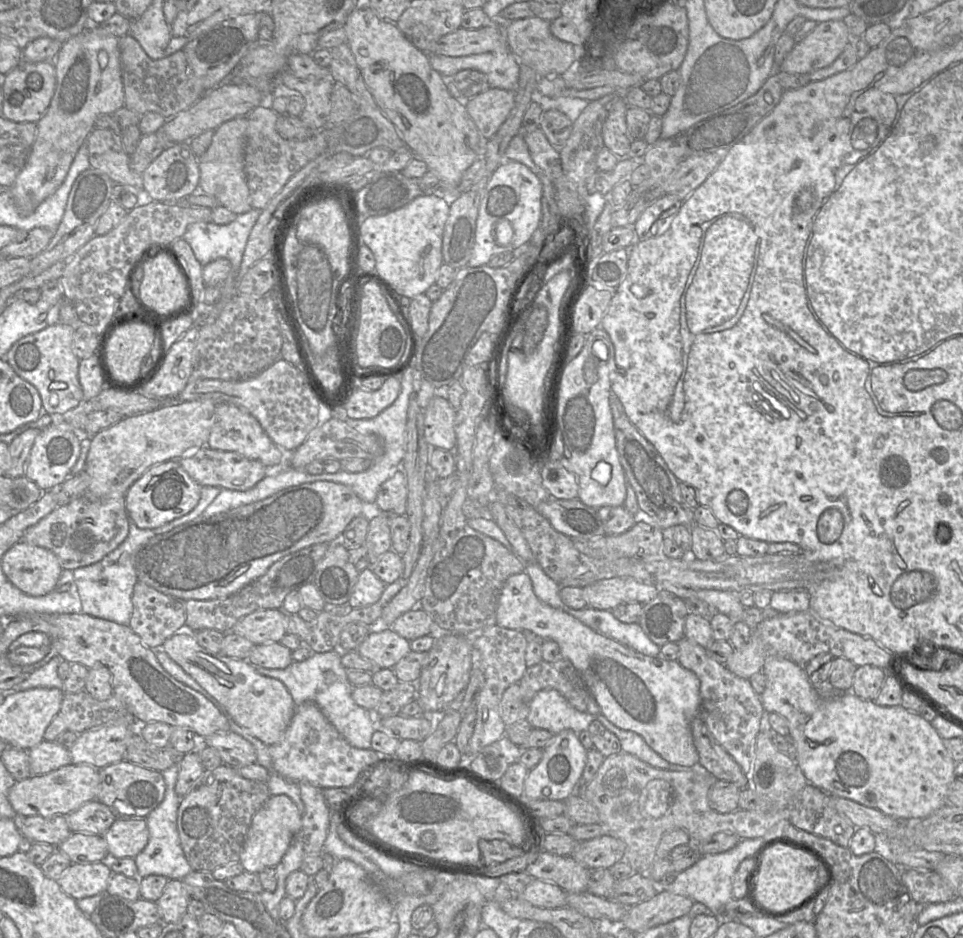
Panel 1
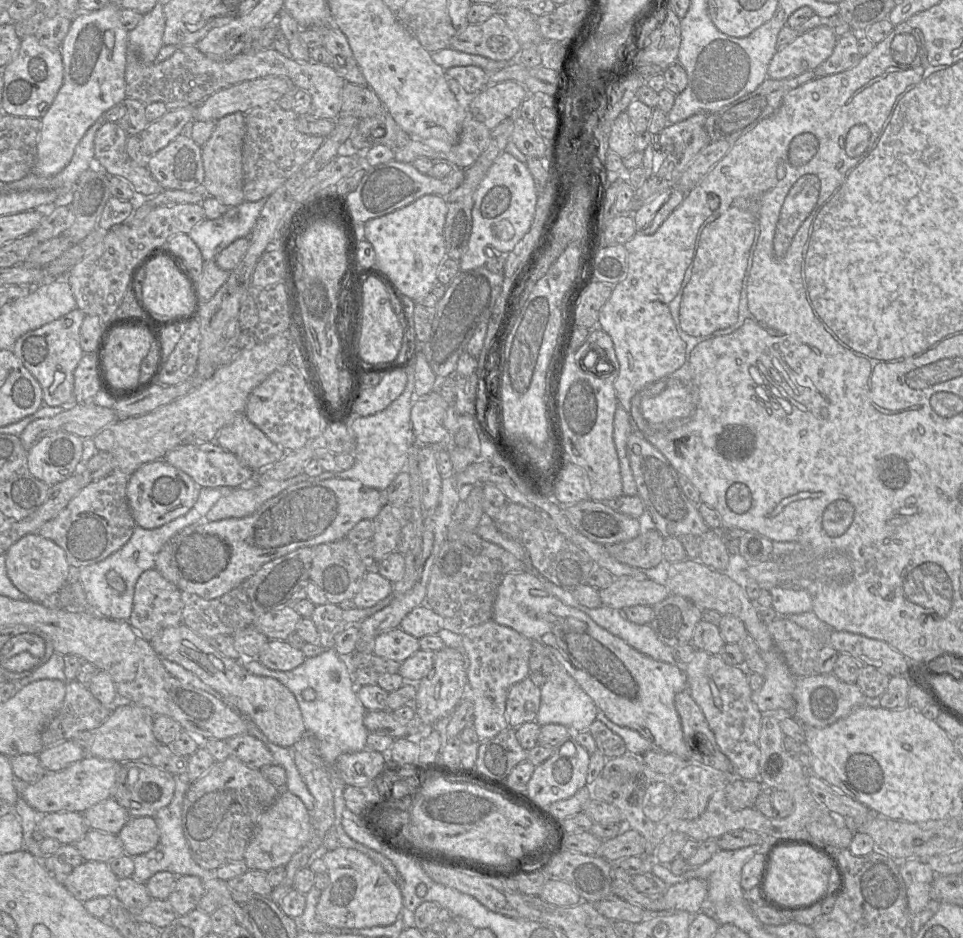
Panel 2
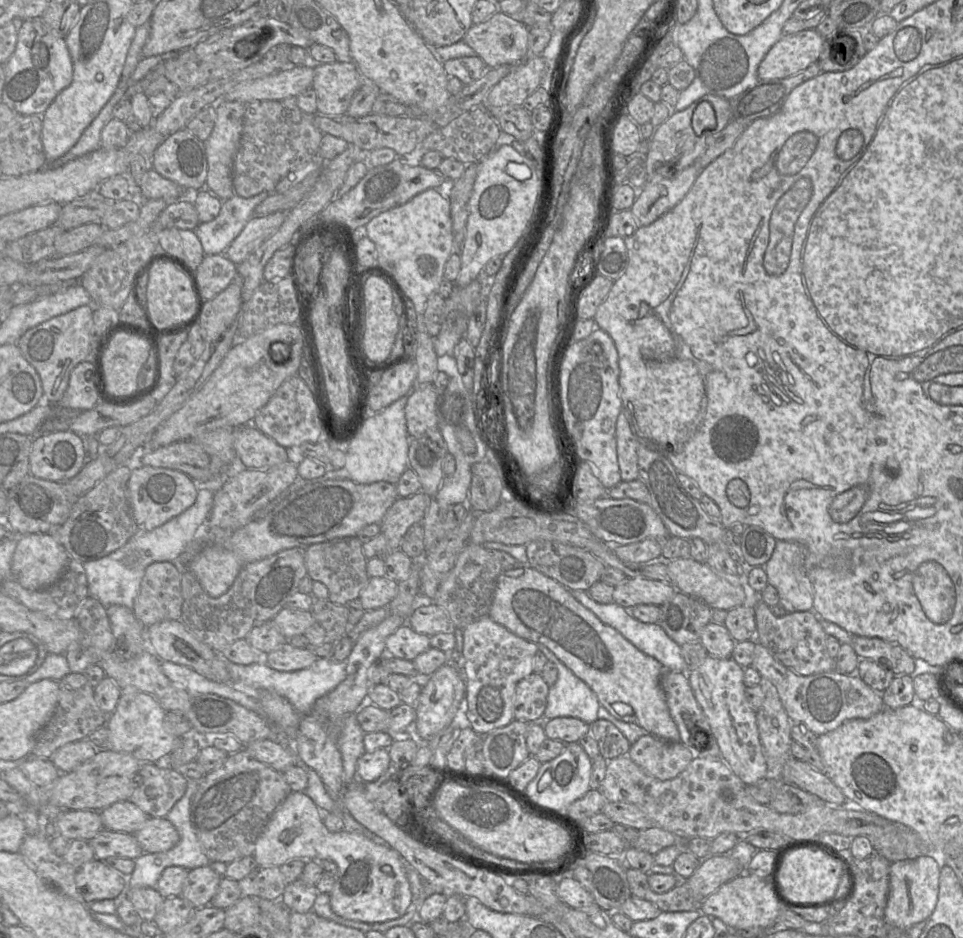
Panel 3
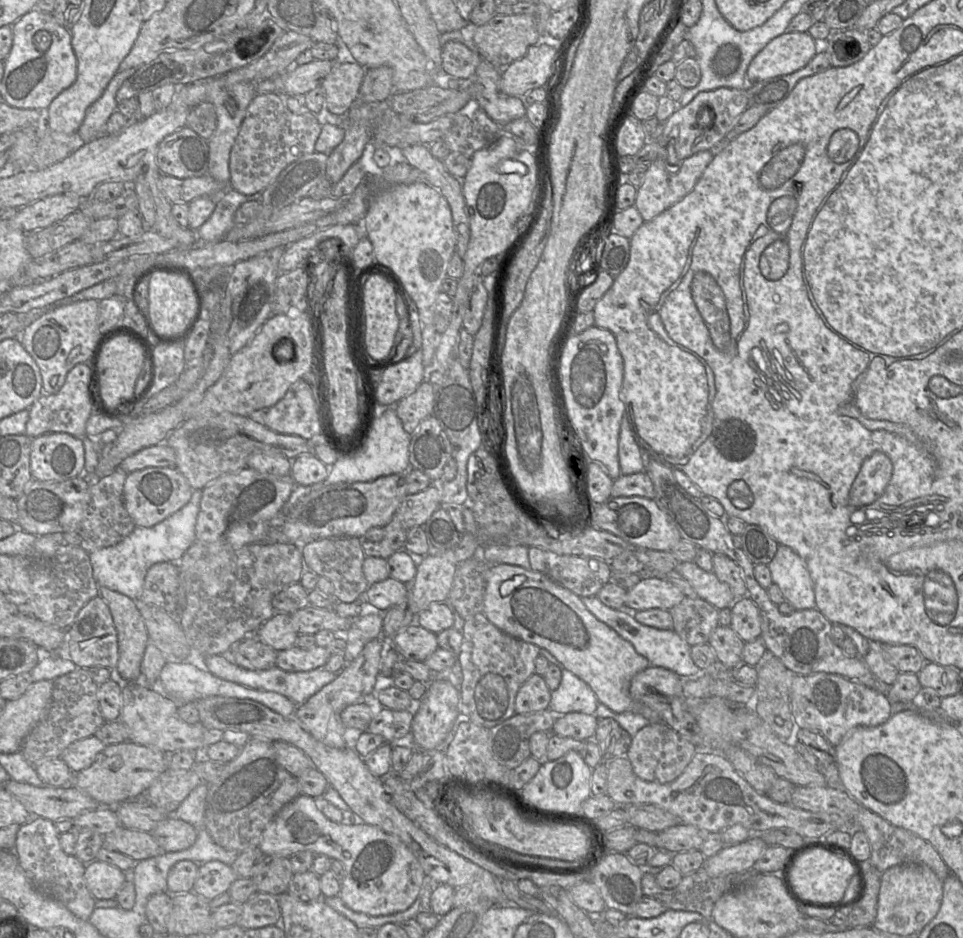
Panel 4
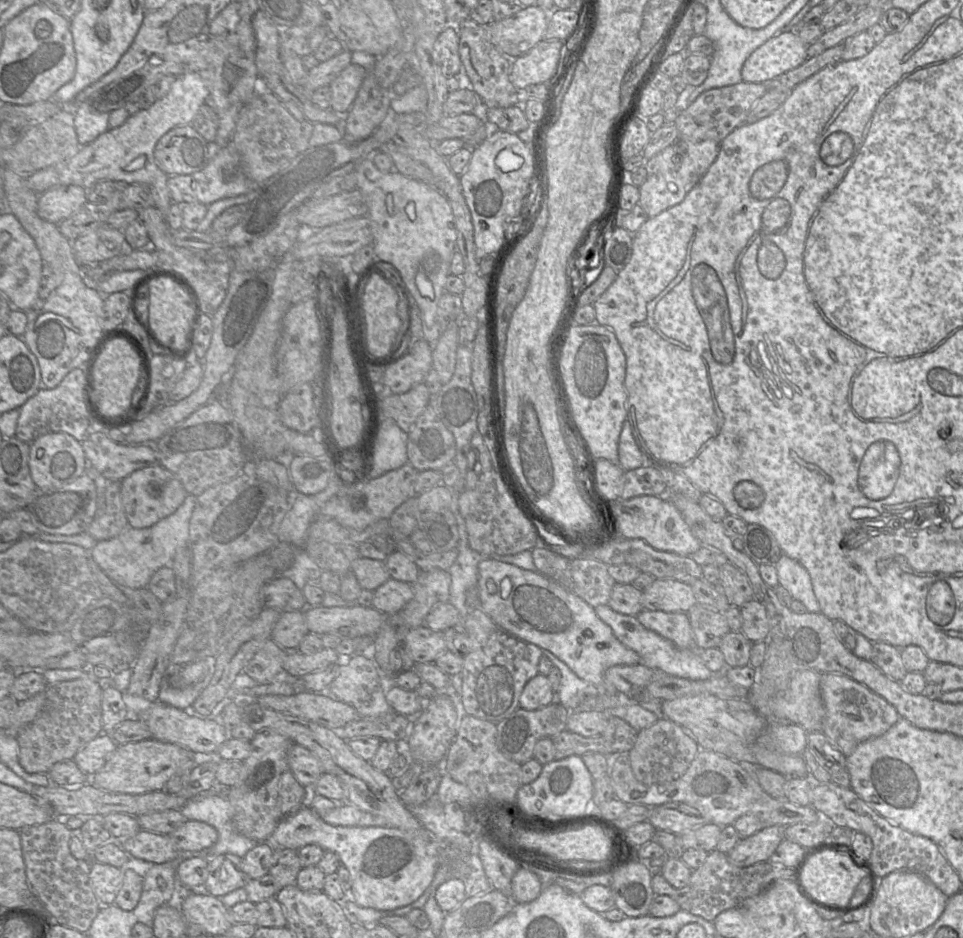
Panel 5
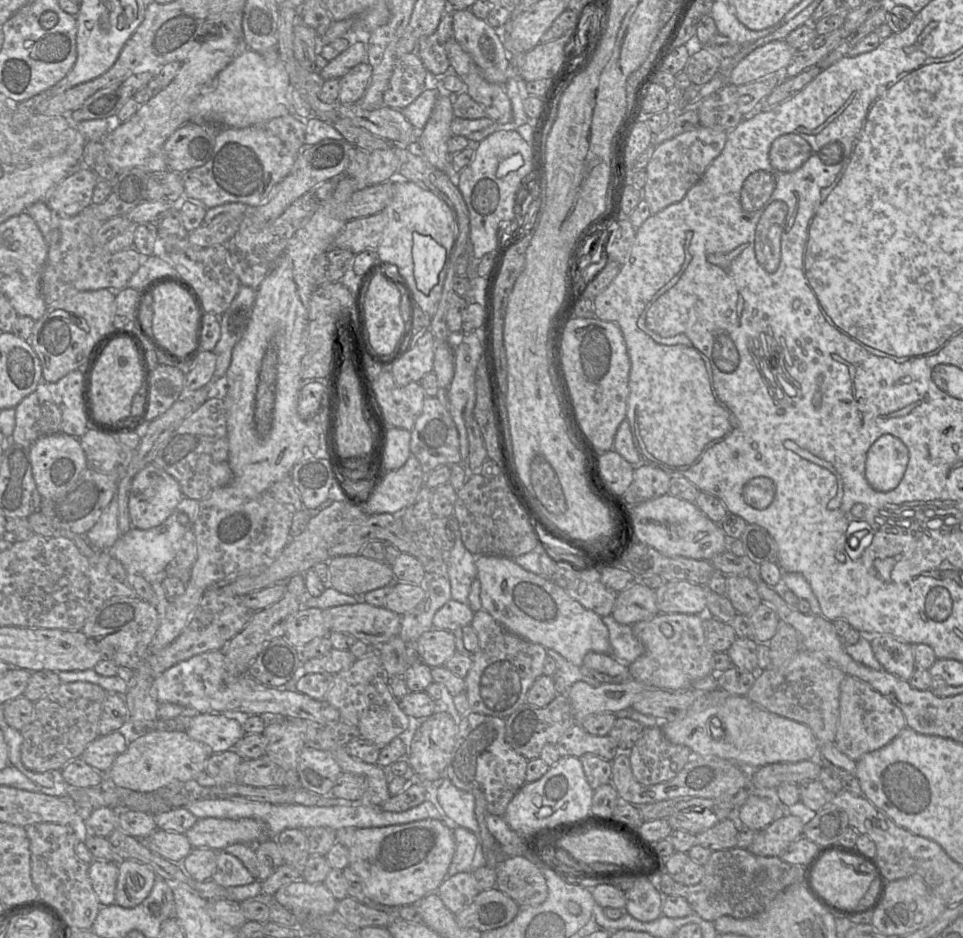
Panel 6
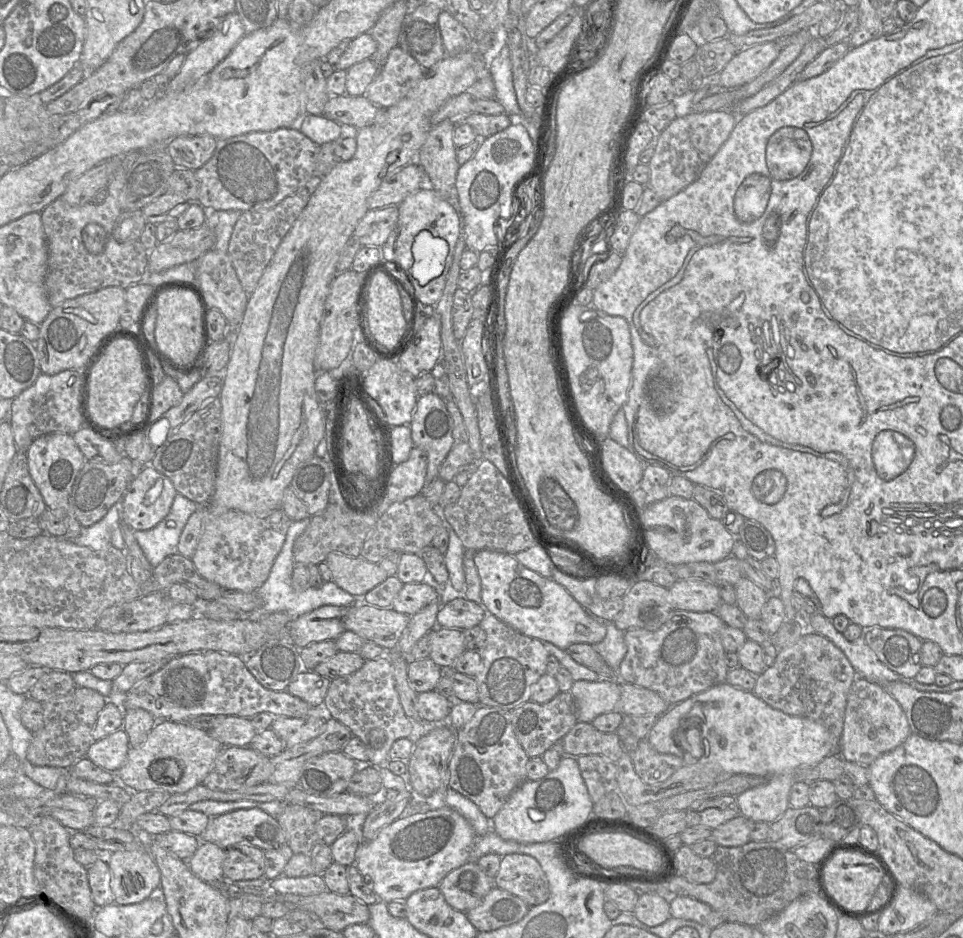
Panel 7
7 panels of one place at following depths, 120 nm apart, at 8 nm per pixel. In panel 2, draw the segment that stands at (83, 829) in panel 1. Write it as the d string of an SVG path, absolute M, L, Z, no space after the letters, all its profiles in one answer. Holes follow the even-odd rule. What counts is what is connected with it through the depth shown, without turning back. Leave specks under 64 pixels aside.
M113 798L104 800L83 814L90 830L118 835L124 825L132 818L125 808Z

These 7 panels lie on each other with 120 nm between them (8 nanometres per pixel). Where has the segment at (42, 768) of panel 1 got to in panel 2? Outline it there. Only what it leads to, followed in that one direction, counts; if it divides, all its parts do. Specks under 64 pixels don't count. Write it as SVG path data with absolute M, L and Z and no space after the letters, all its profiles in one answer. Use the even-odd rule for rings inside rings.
M68 740L44 747L38 754L38 758L48 773L63 770L71 764L82 760L87 755L87 751L73 741Z

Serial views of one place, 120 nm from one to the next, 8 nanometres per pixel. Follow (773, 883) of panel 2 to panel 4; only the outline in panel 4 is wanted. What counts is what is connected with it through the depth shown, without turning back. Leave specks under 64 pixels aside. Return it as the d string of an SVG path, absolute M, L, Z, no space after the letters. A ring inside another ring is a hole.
M808 849L800 852L791 861L786 874L786 883L791 893L800 900L815 900L815 901L838 901L846 898L846 889L849 886L854 868L852 864L845 858L834 855L824 849Z

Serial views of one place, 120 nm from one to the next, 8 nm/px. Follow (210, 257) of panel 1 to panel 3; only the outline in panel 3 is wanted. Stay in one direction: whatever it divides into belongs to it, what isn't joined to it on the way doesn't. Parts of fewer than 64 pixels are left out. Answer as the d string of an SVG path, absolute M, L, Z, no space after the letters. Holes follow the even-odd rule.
M261 192L250 198L234 194L231 198L222 200L218 216L212 221L199 223L194 229L204 254L223 254L254 216L255 207L268 196L268 192Z

